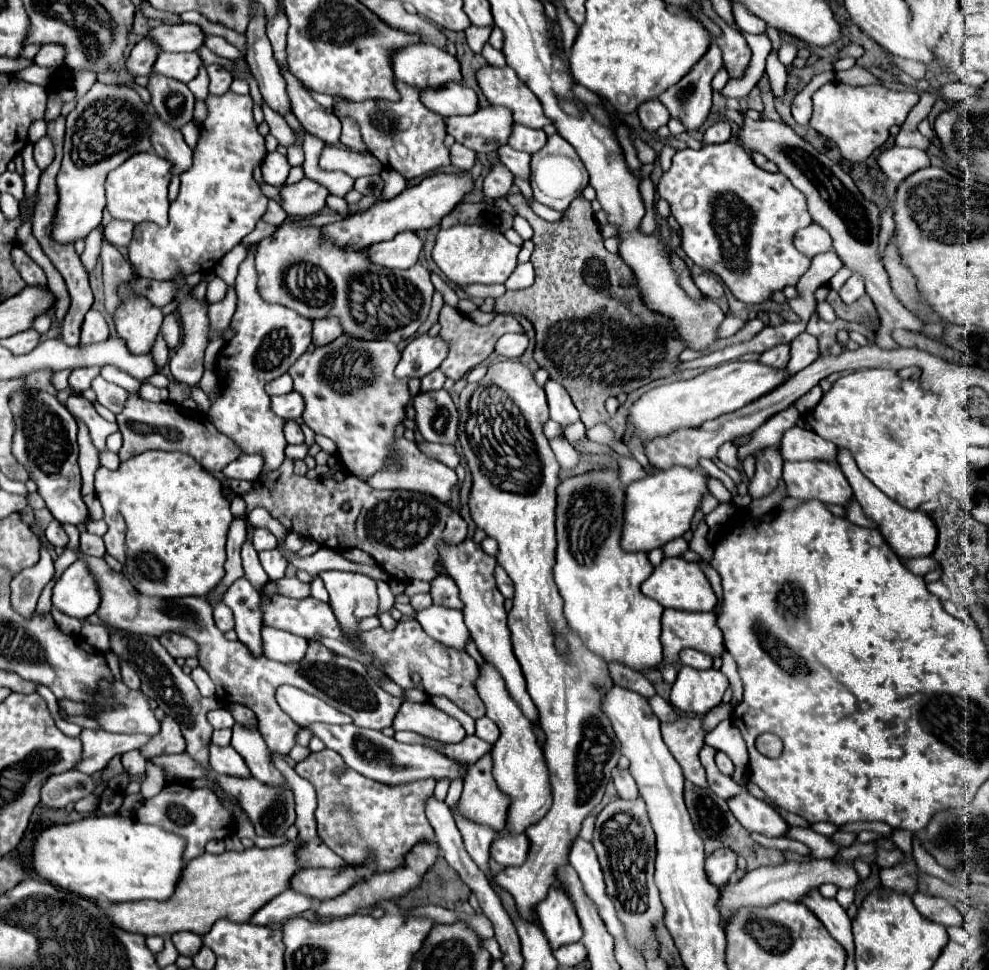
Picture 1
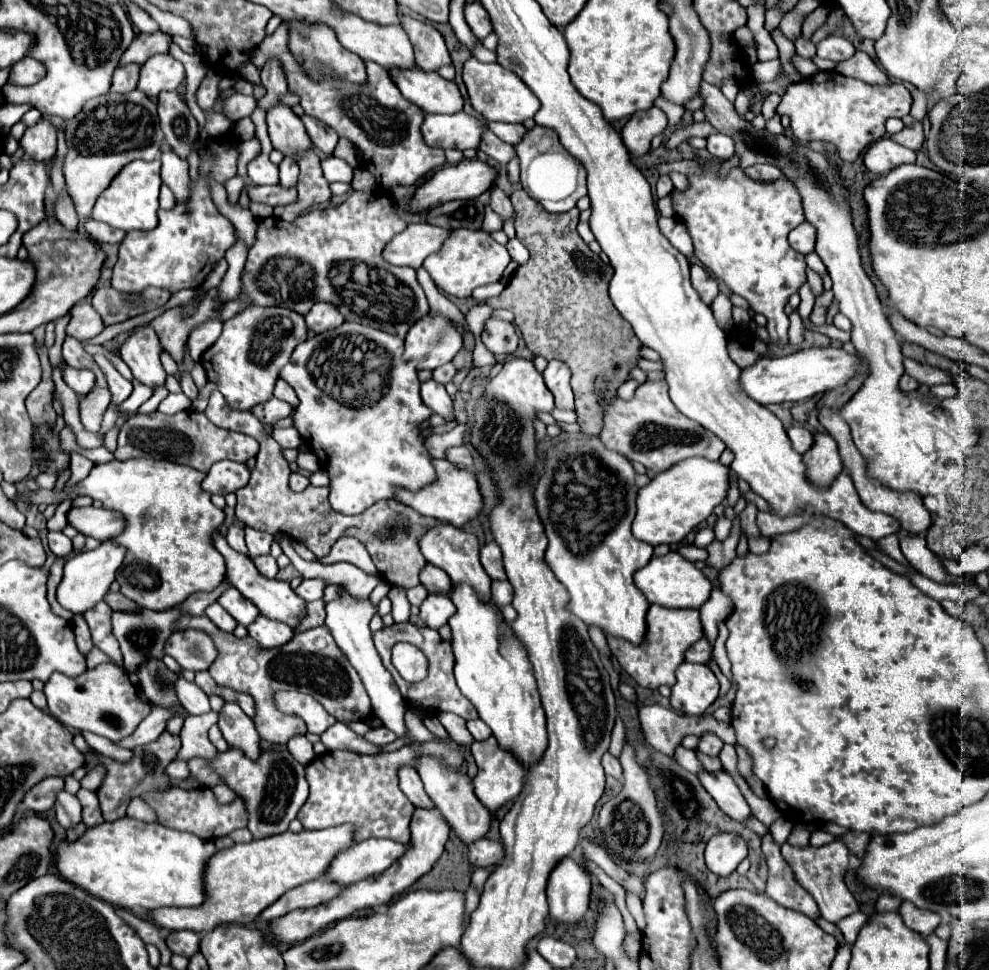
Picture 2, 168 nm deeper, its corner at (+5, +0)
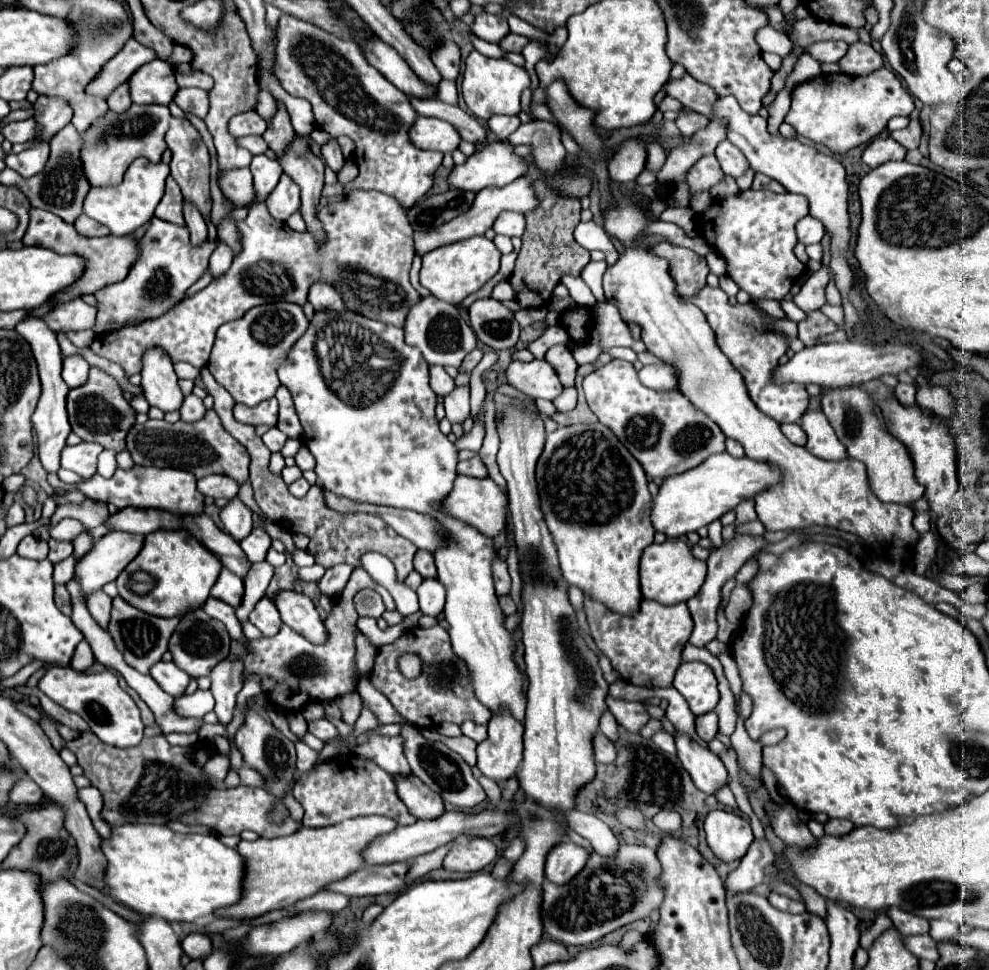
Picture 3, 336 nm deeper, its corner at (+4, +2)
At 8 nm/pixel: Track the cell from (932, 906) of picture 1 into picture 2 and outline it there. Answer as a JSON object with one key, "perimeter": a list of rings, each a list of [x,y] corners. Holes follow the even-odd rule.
{"perimeter":[[[904,901],[900,905],[900,915],[902,915],[906,927],[910,927],[912,931],[918,931],[922,935],[934,933],[942,921],[940,915],[936,915],[934,911],[920,911],[918,907],[914,907],[914,903],[908,903],[908,901]]]}

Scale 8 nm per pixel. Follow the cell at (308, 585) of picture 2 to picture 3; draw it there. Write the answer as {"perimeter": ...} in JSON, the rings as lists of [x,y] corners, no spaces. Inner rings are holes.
{"perimeter":[[[335,565],[335,567],[327,569],[323,579],[319,581],[319,591],[327,597],[337,597],[341,593],[341,589],[345,587],[345,583],[349,581],[351,573],[353,573],[351,565]]]}

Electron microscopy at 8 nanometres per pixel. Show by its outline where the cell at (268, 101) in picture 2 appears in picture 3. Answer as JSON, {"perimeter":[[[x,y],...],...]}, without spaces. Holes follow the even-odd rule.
{"perimeter":[[[277,103],[277,113],[275,117],[269,121],[269,129],[263,133],[263,139],[267,141],[269,149],[275,151],[277,159],[281,159],[289,145],[293,143],[293,137],[295,137],[295,131],[291,127],[291,121],[289,121],[289,113],[285,109],[285,105]]]}

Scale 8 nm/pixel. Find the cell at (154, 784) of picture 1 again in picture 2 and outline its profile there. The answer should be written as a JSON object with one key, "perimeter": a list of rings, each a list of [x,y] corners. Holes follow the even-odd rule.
{"perimeter":[[[210,711],[206,715],[188,715],[184,719],[184,727],[180,731],[182,747],[178,751],[180,761],[190,761],[194,757],[202,759],[214,759],[218,755],[218,749],[208,739],[208,729],[216,723],[218,713]]]}

